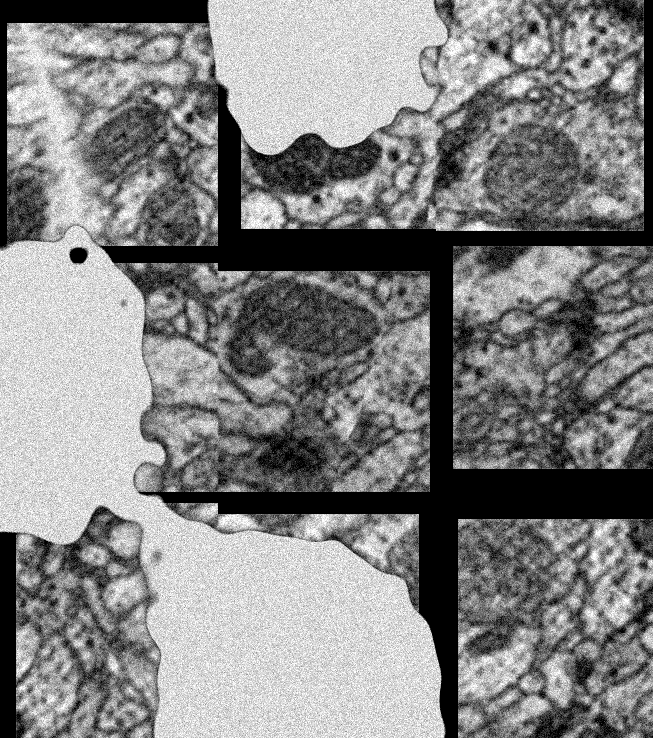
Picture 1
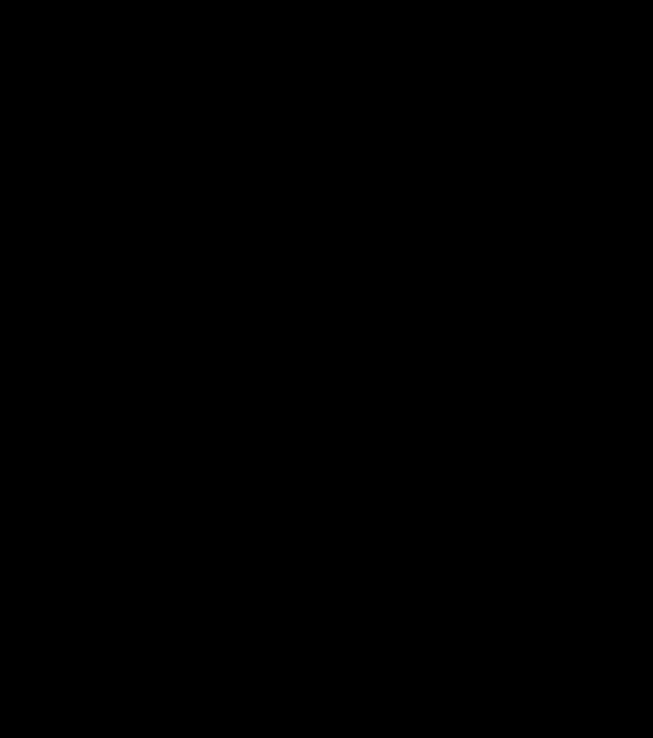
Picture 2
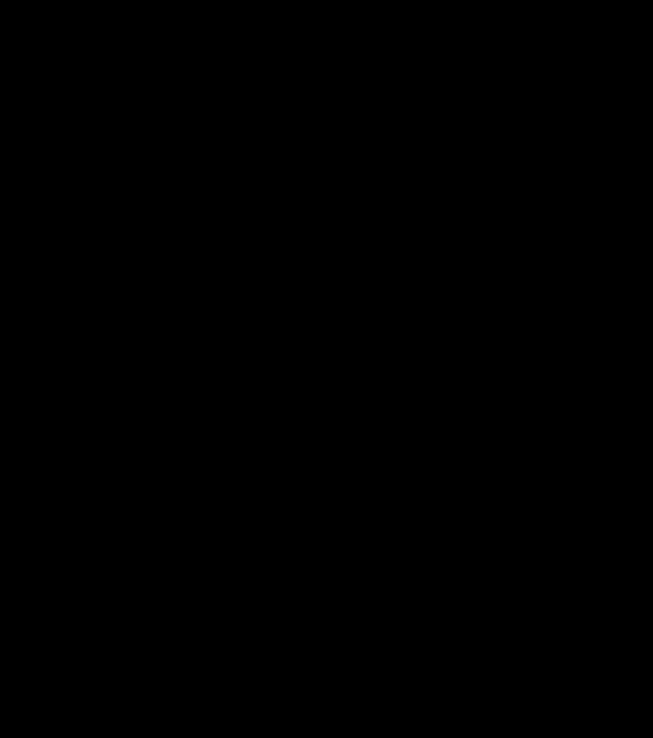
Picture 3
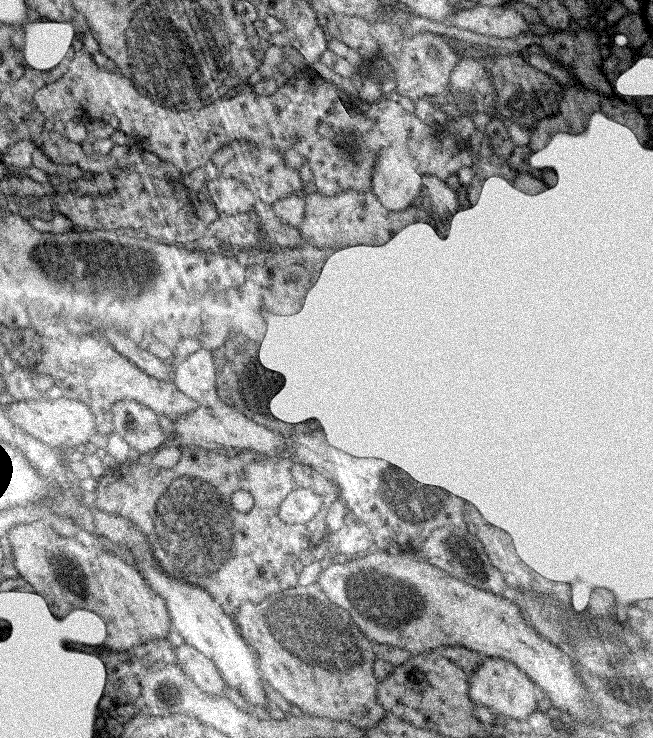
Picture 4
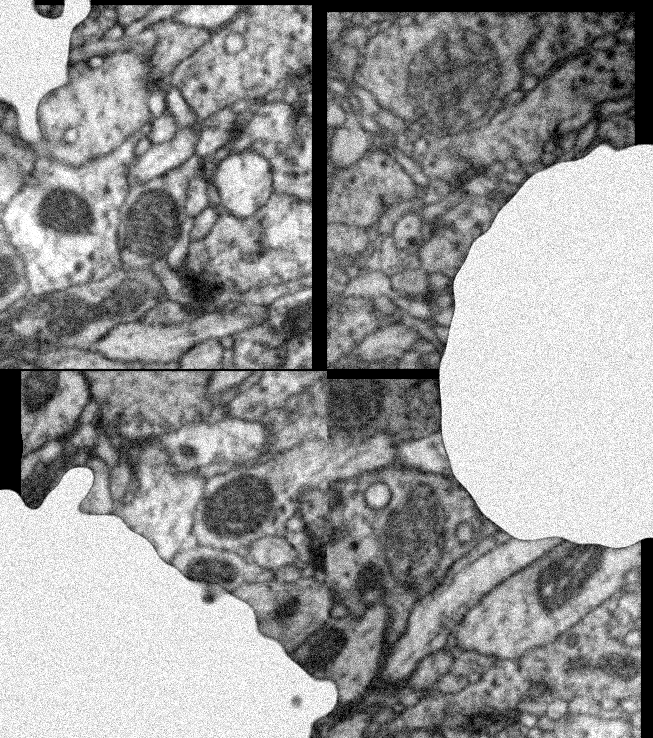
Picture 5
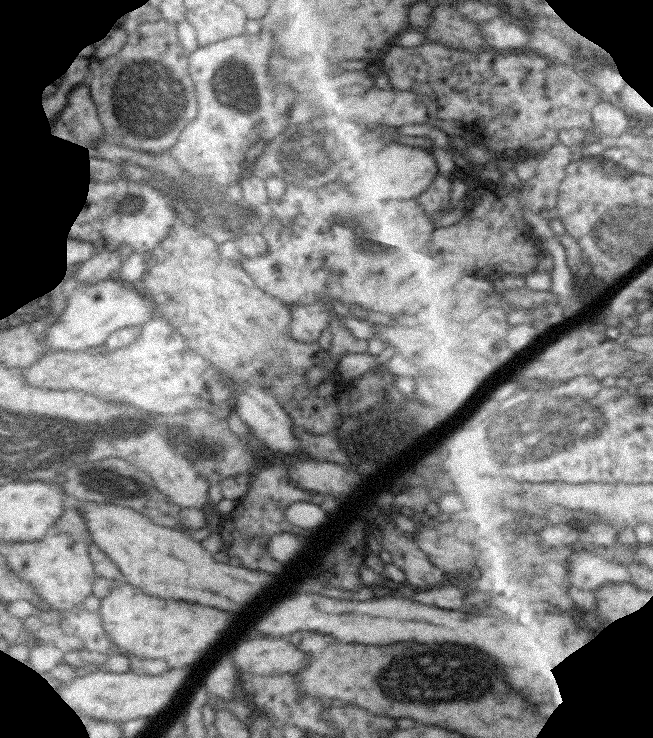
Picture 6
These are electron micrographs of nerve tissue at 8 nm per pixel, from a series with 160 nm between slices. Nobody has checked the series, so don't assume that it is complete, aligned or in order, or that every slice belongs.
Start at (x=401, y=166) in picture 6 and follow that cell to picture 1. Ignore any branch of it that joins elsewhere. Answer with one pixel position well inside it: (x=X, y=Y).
(x=259, y=218)

